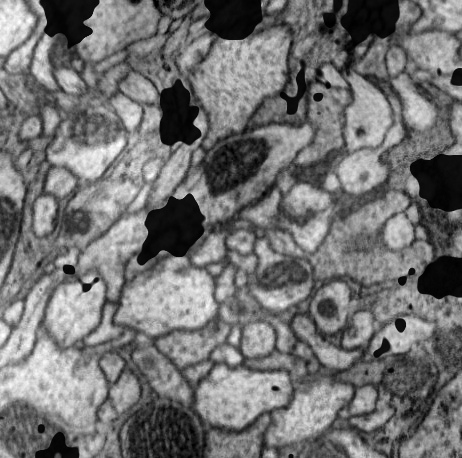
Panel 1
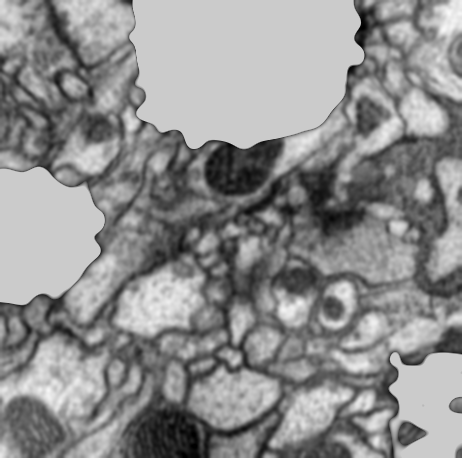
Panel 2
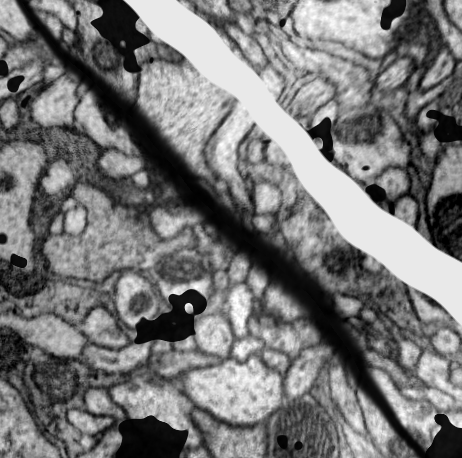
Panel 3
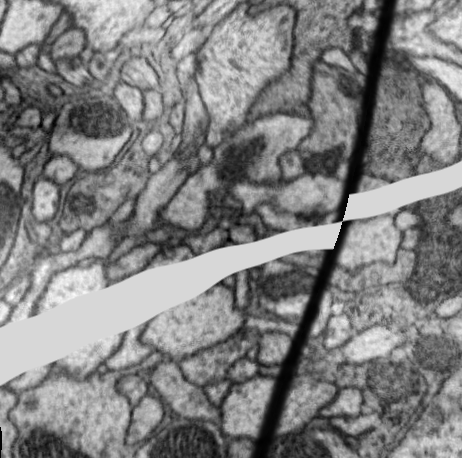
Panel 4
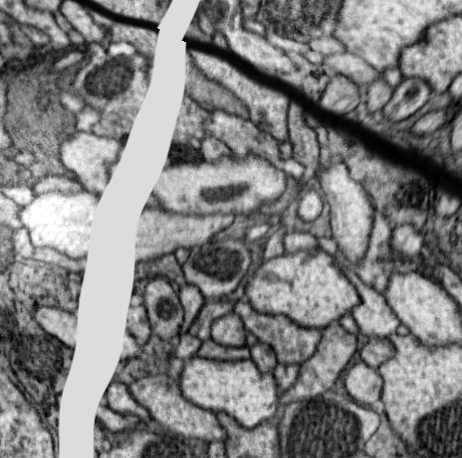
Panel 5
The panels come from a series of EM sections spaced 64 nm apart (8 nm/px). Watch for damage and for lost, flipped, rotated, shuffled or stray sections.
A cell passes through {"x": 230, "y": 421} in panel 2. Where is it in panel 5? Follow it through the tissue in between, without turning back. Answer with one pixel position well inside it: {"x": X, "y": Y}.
{"x": 237, "y": 388}

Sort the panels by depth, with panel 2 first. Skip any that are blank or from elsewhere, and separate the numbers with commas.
2, 3, 1, 4, 5

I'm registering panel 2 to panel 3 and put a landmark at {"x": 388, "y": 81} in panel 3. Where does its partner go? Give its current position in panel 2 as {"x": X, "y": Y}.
{"x": 78, "y": 89}

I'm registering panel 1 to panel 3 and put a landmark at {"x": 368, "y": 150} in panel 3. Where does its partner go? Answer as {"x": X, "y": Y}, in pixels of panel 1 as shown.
{"x": 88, "y": 149}

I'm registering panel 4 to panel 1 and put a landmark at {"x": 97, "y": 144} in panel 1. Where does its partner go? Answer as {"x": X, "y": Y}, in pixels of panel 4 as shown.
{"x": 102, "y": 134}

